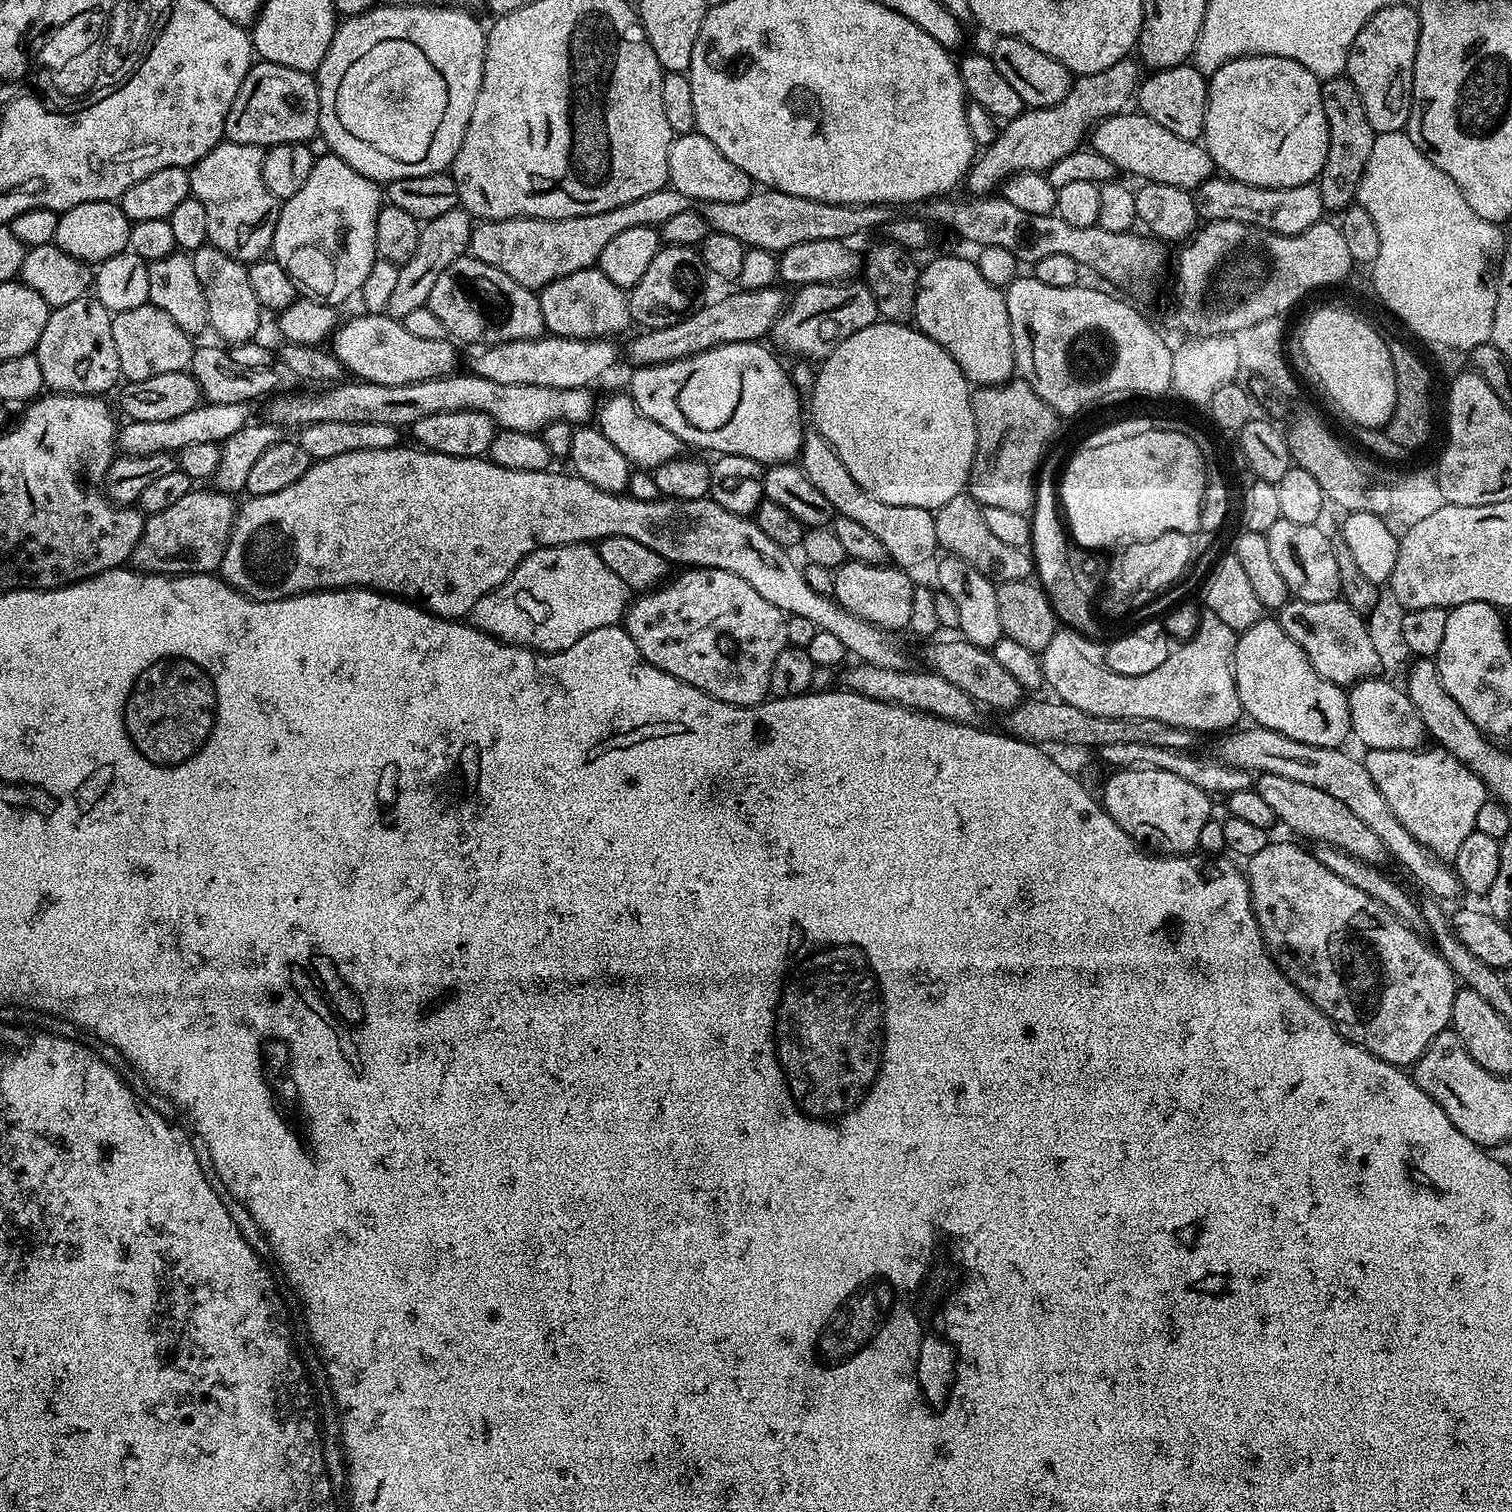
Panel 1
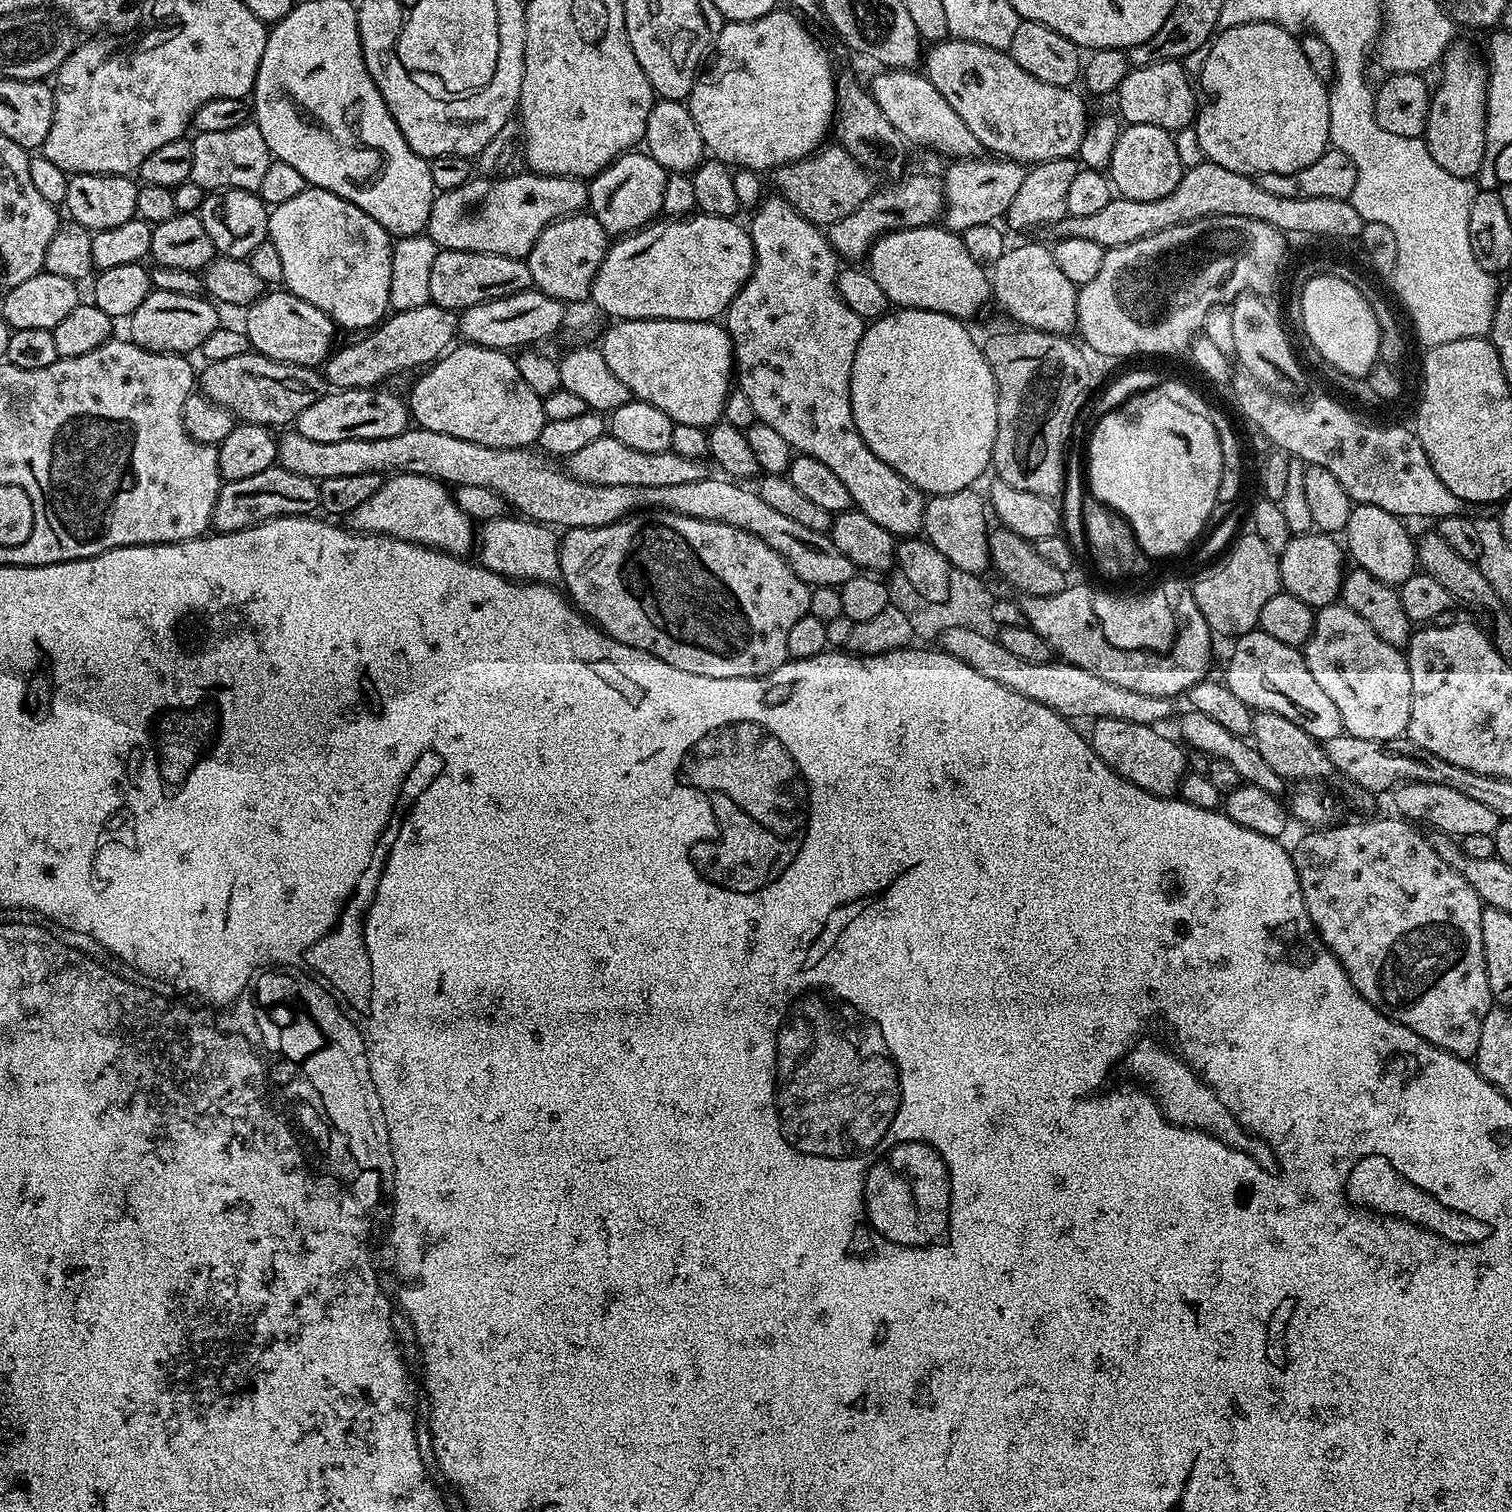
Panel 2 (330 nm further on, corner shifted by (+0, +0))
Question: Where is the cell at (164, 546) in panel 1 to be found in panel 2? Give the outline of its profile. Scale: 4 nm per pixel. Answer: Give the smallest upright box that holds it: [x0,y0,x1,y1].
[211,466,320,533]

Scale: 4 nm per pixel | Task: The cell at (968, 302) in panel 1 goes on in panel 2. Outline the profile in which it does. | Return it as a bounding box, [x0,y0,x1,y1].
[866,226,990,322]

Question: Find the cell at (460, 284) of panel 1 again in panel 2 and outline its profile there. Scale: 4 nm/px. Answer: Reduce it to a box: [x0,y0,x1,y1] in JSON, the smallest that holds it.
[430,250,533,310]

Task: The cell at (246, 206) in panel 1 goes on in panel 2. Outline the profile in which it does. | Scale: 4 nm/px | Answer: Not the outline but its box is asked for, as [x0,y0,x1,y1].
[191,122,274,193]

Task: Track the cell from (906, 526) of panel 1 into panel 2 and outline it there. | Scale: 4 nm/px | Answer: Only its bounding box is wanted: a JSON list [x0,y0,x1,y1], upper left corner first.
[726,195,925,538]

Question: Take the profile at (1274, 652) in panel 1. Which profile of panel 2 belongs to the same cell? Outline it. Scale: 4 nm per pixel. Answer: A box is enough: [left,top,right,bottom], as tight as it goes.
[1226,630,1344,742]

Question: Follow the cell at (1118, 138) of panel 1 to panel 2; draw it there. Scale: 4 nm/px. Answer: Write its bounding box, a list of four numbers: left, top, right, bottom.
[922,38,1090,164]

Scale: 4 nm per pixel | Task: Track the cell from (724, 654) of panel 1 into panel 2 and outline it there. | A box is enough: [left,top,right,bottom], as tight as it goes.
[559,510,812,678]

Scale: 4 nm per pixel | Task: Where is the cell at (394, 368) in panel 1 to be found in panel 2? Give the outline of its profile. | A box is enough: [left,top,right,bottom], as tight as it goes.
[242,290,334,366]

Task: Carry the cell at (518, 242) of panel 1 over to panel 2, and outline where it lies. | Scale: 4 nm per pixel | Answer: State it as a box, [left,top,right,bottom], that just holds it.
[426,170,588,257]

